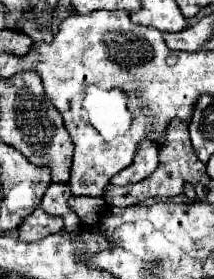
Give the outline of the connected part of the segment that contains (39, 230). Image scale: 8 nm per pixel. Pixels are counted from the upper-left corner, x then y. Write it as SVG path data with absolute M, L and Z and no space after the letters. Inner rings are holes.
M37 206L19 226L19 238L21 240L37 240L39 236L47 236L61 228L63 228L61 216L51 216L47 212L43 212L41 206Z

